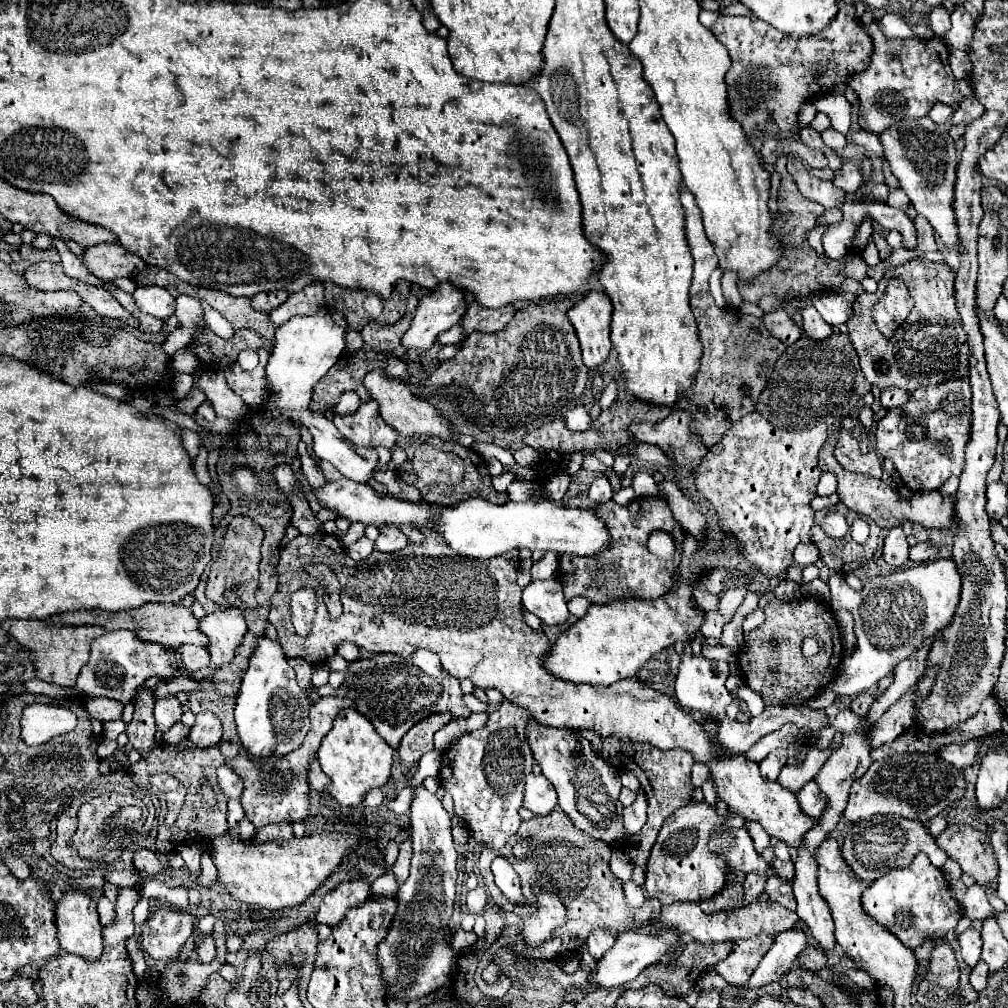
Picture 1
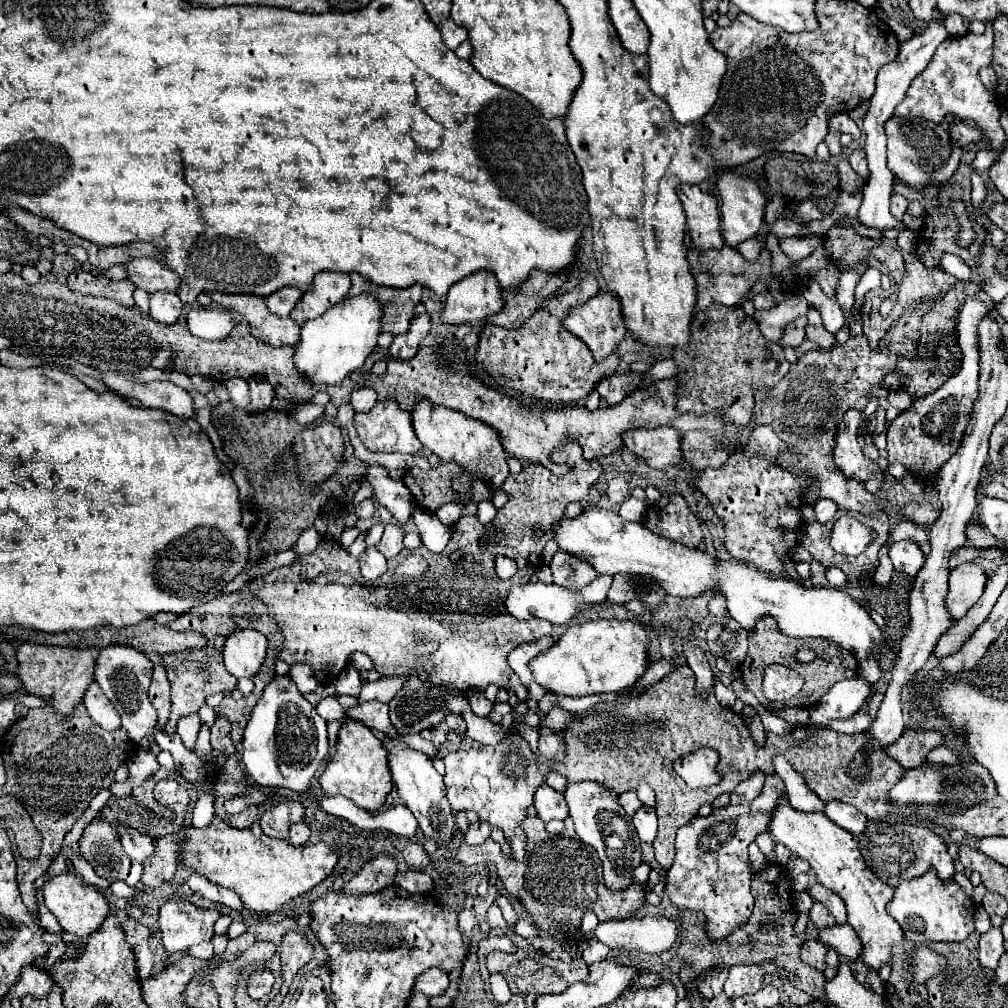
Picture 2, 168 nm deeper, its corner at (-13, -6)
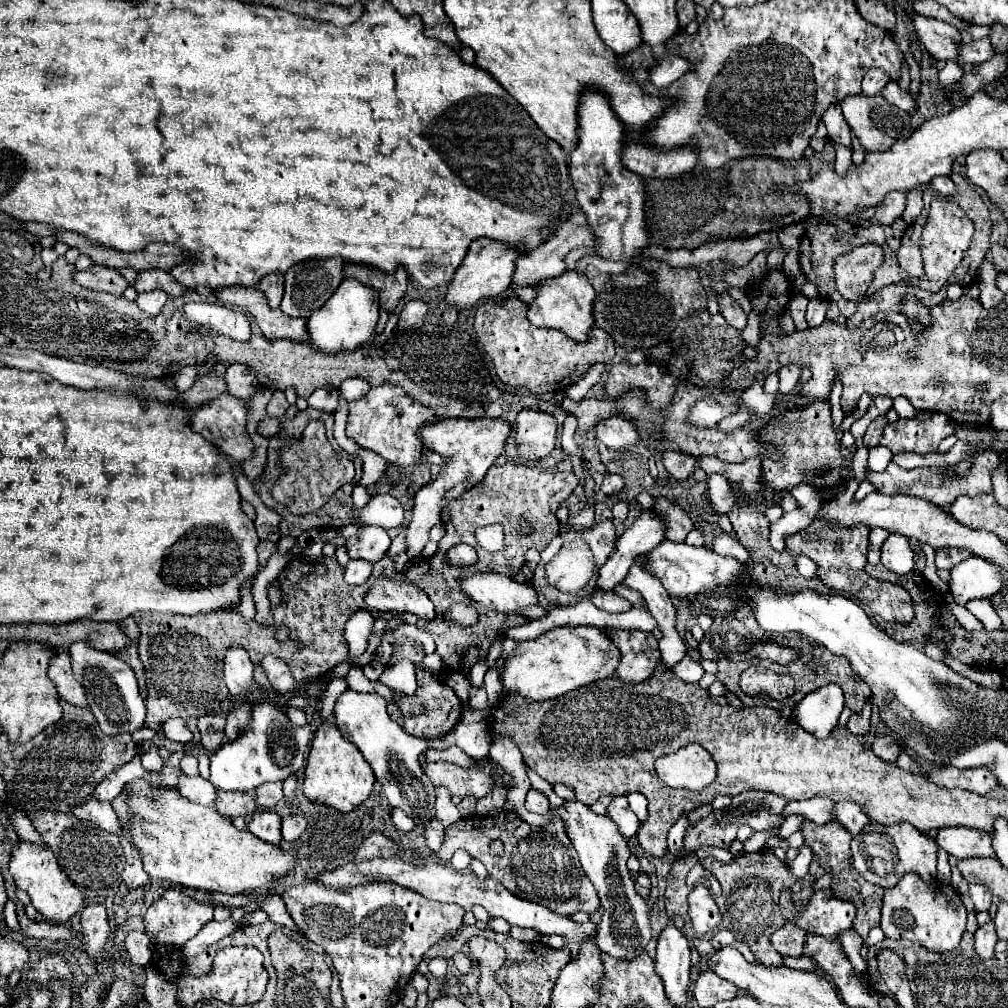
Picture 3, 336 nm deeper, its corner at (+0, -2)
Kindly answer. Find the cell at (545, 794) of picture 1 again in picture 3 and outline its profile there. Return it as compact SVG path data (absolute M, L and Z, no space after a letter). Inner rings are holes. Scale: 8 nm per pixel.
M530 789L526 795L526 809L532 813L540 813L546 815L548 811L548 797L544 793L540 793L538 789Z

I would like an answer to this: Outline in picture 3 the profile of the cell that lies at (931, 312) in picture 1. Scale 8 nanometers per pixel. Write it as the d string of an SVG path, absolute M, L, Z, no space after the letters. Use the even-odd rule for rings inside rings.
M888 247L884 249L884 255L886 255L886 259L884 259L884 263L876 269L876 273L874 273L874 289L882 289L882 287L888 287L888 285L892 285L892 283L896 283L896 285L900 285L900 283L906 283L906 285L910 285L910 281L906 279L906 273L900 269L900 265L896 263L896 255L894 255L894 251L888 251Z

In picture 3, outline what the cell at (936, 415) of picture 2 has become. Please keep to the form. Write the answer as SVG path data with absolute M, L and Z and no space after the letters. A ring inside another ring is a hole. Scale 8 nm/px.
M932 411L888 423L880 437L880 445L888 447L892 453L912 451L926 455L934 453L938 443L954 433L956 433L954 419L950 419L950 415L946 413Z

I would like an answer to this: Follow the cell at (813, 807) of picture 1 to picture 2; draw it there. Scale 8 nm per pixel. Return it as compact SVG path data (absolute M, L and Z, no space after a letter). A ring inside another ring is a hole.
M841 801L825 803L825 815L833 823L837 823L839 827L847 829L853 835L861 835L867 825L867 817L861 811L857 811L855 807L851 807L847 803L841 803Z

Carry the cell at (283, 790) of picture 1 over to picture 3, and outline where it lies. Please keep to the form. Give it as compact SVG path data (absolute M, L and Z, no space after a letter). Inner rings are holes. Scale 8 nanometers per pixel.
M256 811L248 823L248 831L272 845L278 845L282 841L280 815L276 811Z

